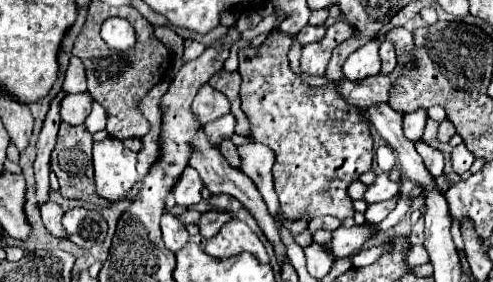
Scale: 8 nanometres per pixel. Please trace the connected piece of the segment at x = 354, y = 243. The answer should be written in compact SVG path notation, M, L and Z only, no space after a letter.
M365 222L365 224L361 224L361 226L351 226L351 228L339 226L339 228L333 232L331 244L325 244L325 246L333 252L335 258L351 256L351 254L359 252L369 238L375 238L375 236L379 234L379 230L375 230L373 226L375 226L375 224L371 224L371 222Z

